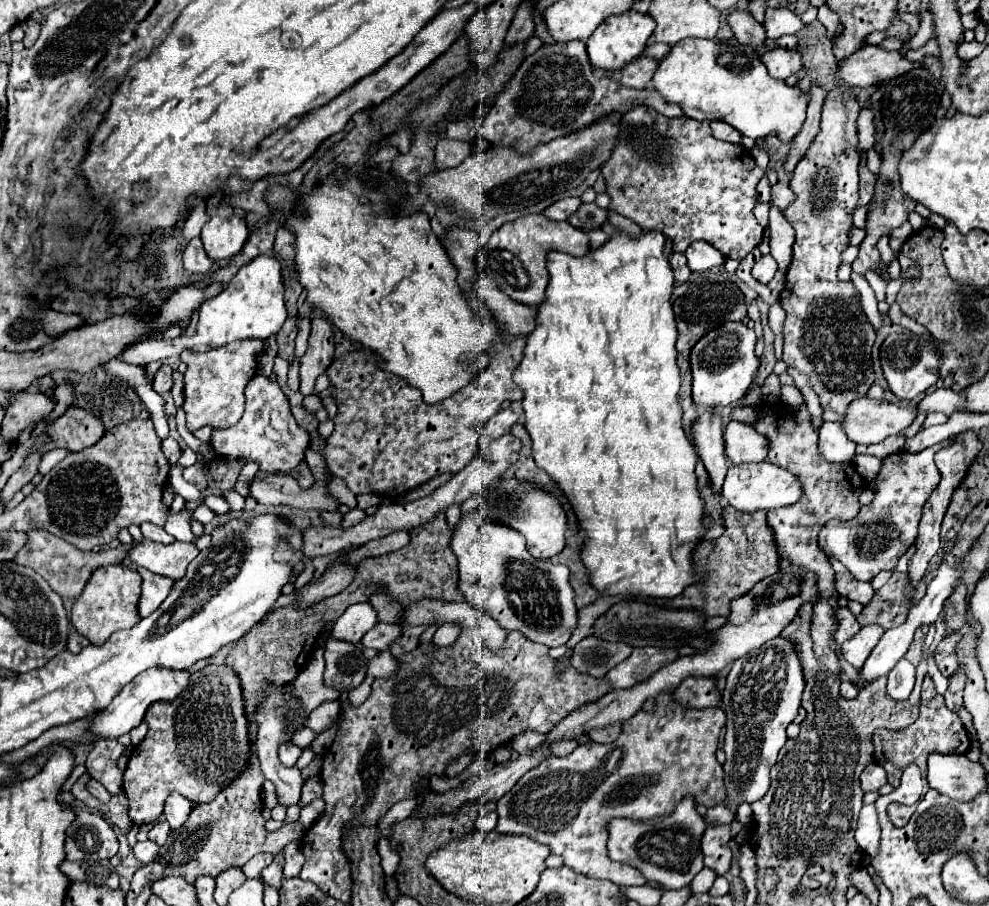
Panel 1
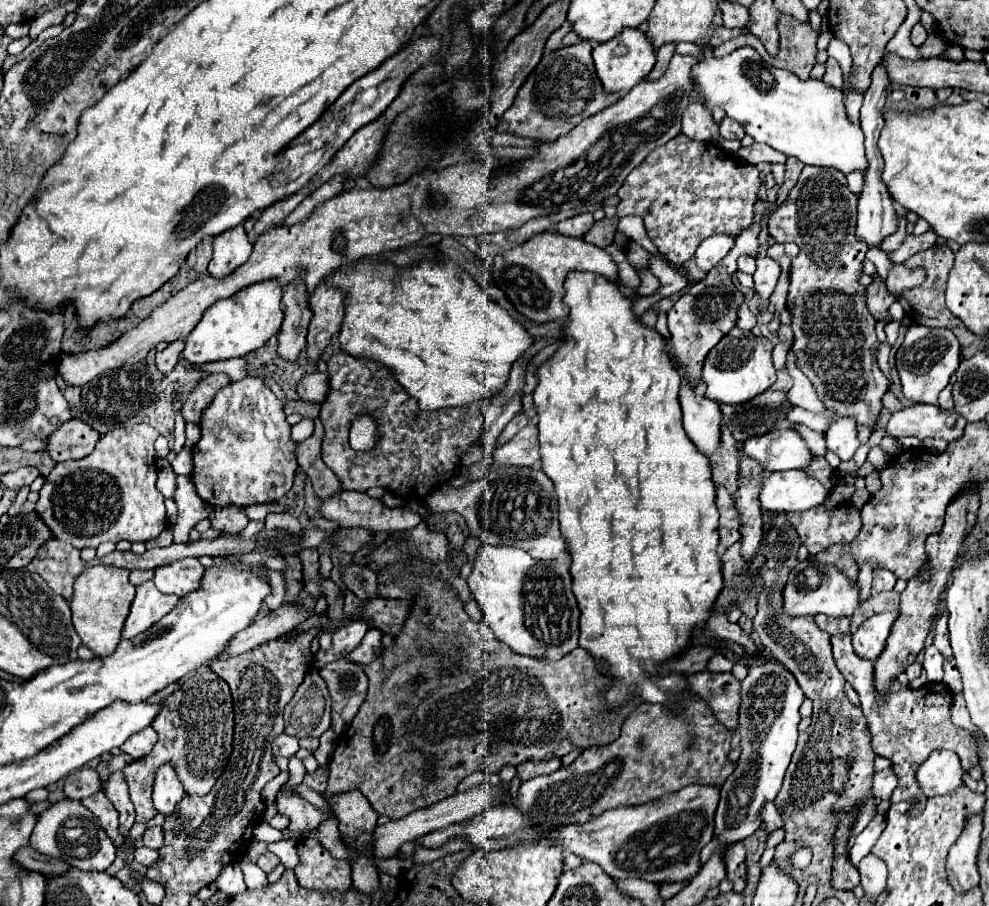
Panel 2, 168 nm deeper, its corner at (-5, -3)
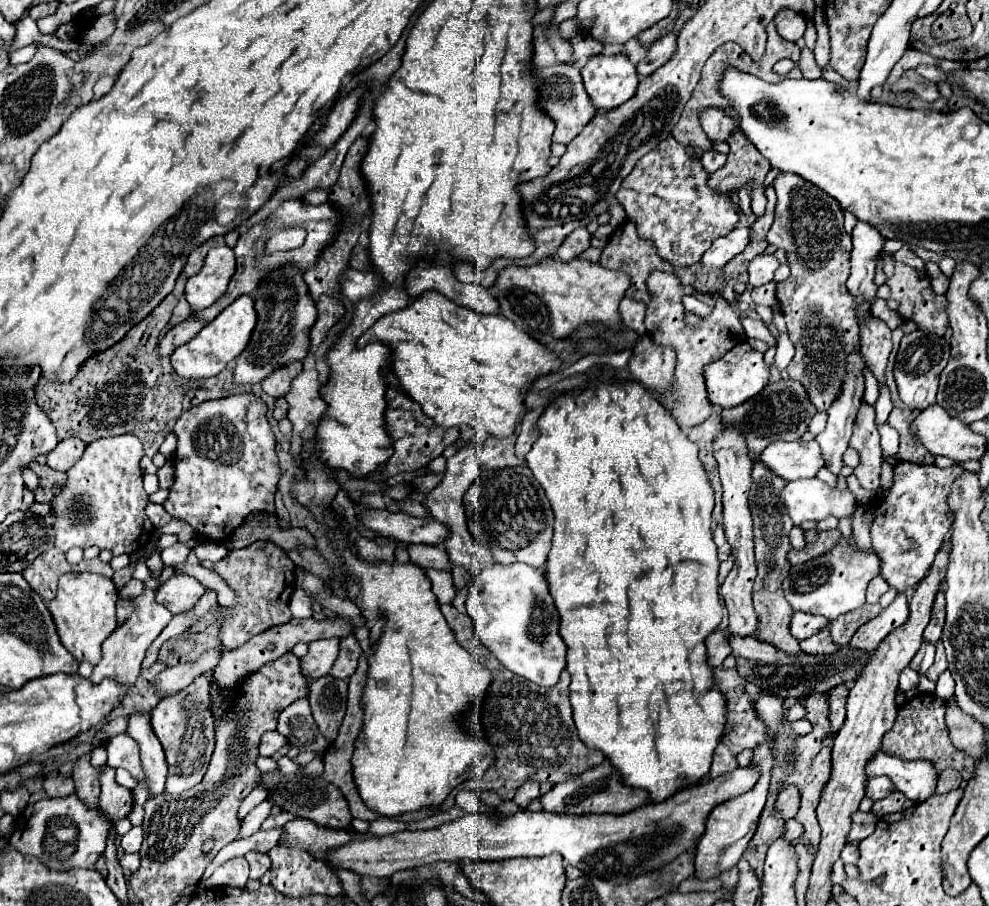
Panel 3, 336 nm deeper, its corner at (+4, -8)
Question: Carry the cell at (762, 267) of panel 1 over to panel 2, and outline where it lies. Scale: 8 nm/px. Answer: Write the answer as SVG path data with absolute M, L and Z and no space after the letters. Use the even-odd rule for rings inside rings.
M762 256L756 260L756 272L754 272L754 284L756 284L756 292L762 296L762 300L766 302L778 282L780 276L780 264L768 256Z

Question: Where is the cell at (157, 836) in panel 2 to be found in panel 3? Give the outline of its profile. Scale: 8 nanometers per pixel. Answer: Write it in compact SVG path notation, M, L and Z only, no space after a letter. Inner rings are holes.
M133 827L127 835L123 835L121 847L125 849L125 853L137 853L141 849L141 841L143 841L143 829Z

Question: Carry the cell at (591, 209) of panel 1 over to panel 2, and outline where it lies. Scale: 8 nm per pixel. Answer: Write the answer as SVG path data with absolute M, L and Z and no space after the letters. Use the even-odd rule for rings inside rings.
M618 216L614 218L604 218L600 222L594 224L592 232L586 234L586 242L592 242L594 246L600 246L600 248L606 248L612 244L612 238L616 234L616 226L618 226Z

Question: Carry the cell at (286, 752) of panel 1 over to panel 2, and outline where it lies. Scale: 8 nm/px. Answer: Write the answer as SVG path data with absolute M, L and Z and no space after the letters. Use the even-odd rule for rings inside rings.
M278 734L274 738L274 756L286 756L286 758L292 758L296 752L298 752L298 738L292 738L288 734Z

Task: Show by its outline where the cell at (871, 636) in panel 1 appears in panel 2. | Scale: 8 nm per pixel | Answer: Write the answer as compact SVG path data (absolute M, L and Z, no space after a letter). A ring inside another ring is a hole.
M882 612L868 618L852 636L852 646L856 654L866 660L876 660L884 650L884 642L896 618L898 618L898 612Z

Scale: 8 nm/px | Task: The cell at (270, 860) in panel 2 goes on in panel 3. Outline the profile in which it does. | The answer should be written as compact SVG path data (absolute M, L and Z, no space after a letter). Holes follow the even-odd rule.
M251 851L251 853L245 855L245 859L251 865L251 879L259 879L271 867L271 859L269 859L267 853L255 853L255 851Z

